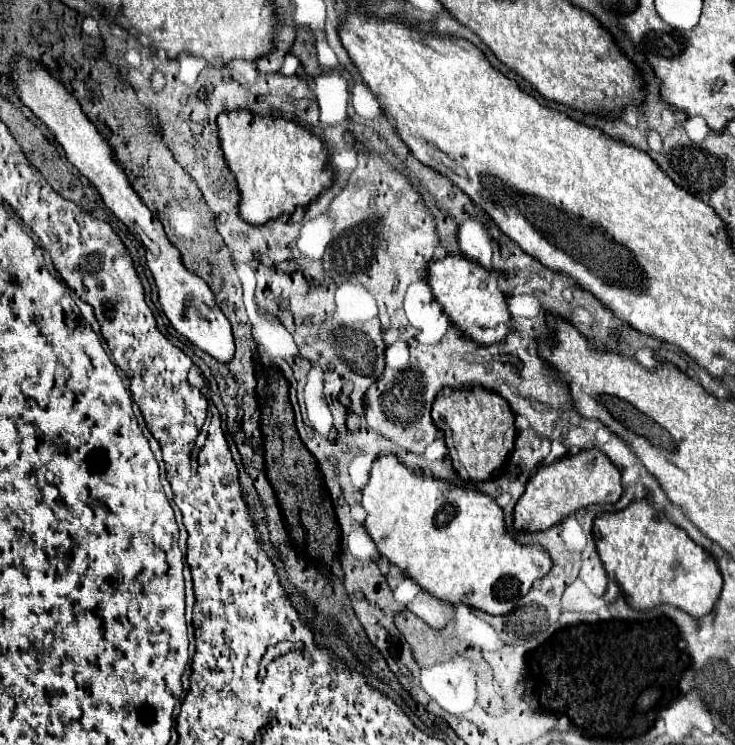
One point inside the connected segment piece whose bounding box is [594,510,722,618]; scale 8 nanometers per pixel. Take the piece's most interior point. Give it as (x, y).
(664, 565)

